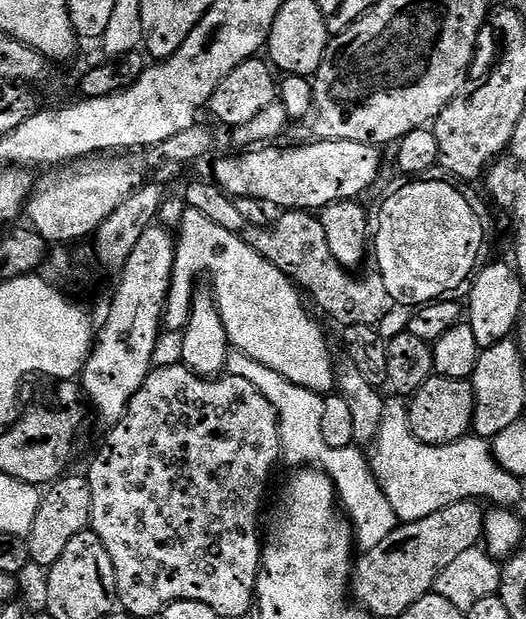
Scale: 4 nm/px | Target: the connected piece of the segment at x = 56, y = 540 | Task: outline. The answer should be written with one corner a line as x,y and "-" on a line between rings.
65,474
63,479
57,479
41,494
38,513
34,517
34,525
30,525
28,534
28,558
41,569
47,569
62,557
66,545
70,545
73,537
78,533
89,530
92,522
92,498
90,497
90,485
83,474

